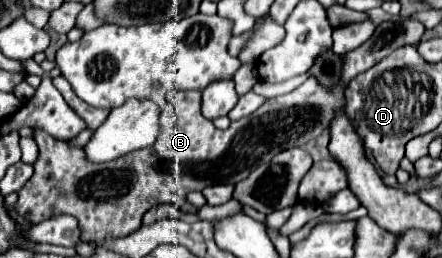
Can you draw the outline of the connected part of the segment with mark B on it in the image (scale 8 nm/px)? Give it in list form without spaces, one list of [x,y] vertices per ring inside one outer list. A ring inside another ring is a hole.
[[[405,17],[399,23],[391,23],[391,21],[381,23],[369,41],[365,41],[361,47],[345,53],[347,59],[345,59],[343,77],[341,77],[339,85],[335,85],[333,89],[325,89],[313,77],[309,77],[295,91],[267,99],[249,117],[231,121],[231,125],[225,131],[217,129],[209,119],[205,119],[201,115],[199,91],[171,91],[167,95],[165,107],[159,111],[161,129],[159,129],[157,141],[151,147],[133,151],[133,153],[123,155],[121,159],[115,159],[109,163],[101,163],[101,165],[87,163],[81,147],[69,147],[65,141],[57,141],[51,135],[45,135],[43,131],[35,131],[33,139],[39,147],[39,157],[33,163],[35,173],[25,183],[25,187],[19,191],[17,211],[23,217],[29,217],[33,223],[39,223],[39,221],[49,219],[59,213],[75,215],[79,219],[79,227],[81,227],[83,237],[91,239],[91,241],[101,241],[109,235],[117,235],[117,237],[129,235],[131,231],[135,231],[141,225],[141,217],[145,215],[145,211],[157,203],[175,203],[179,207],[179,211],[195,213],[197,209],[185,201],[185,195],[189,191],[203,191],[209,185],[235,185],[235,183],[243,181],[255,167],[271,161],[277,153],[281,153],[285,149],[293,149],[293,147],[303,147],[305,143],[315,141],[329,127],[329,123],[333,119],[333,111],[337,107],[345,105],[343,89],[349,83],[349,79],[371,69],[375,63],[379,63],[383,57],[387,57],[397,47],[417,45],[421,41],[423,33],[425,33],[425,25],[415,17]]]

